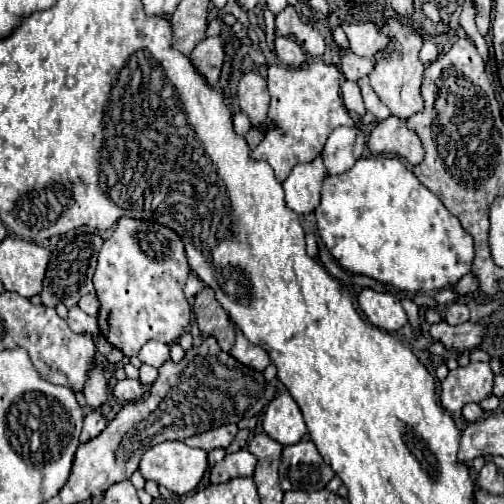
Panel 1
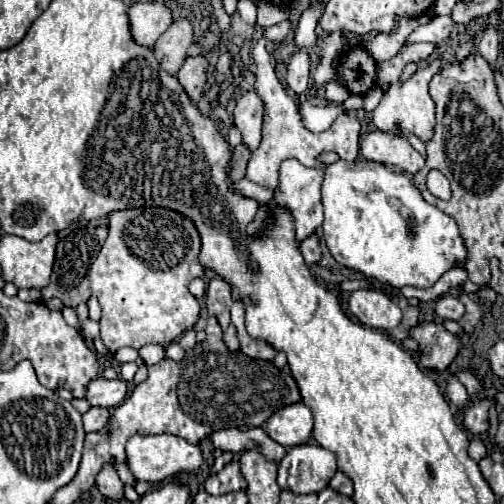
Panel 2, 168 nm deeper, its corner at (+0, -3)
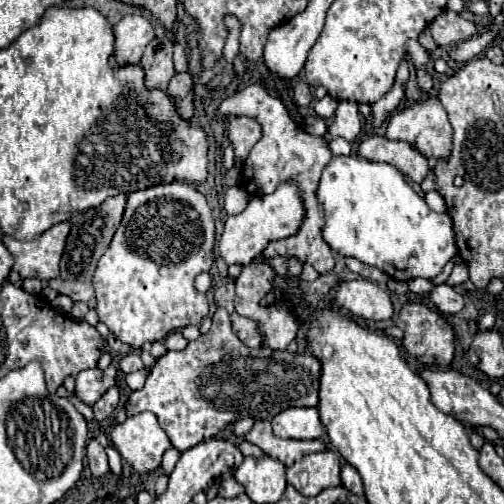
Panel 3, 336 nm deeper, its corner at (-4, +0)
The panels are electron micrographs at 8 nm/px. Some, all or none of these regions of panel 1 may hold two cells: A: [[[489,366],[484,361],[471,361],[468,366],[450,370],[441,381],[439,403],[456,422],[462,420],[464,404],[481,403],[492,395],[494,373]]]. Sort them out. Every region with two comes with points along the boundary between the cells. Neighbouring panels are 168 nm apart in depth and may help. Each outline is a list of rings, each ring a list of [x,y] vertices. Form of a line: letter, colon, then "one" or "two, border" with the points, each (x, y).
A: one

